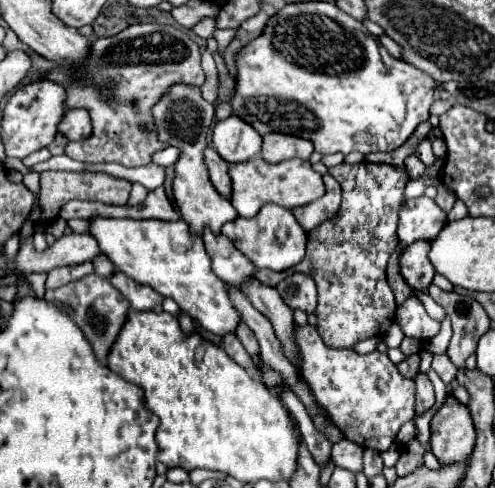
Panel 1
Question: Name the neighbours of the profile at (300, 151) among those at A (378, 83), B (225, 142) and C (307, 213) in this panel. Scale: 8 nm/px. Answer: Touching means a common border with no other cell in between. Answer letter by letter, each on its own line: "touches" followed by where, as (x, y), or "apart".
A: touches (292, 135)
B: touches (261, 145)
C: apart

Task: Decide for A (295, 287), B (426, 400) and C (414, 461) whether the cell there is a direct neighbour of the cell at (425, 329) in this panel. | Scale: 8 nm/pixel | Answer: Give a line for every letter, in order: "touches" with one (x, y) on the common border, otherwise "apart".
A: apart
B: apart
C: apart

